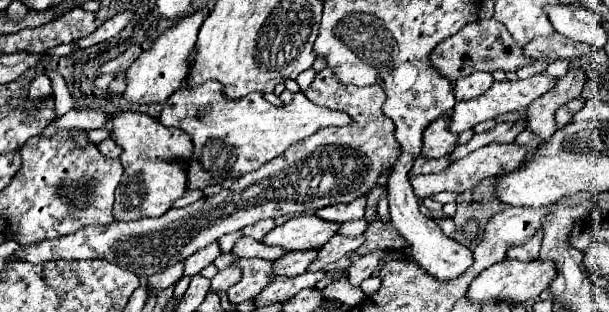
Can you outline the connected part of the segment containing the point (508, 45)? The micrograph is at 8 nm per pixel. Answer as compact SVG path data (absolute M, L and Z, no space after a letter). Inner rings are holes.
M495 18L491 20L477 20L467 24L467 28L461 28L455 36L447 38L445 42L441 42L433 54L431 54L431 64L449 80L457 80L461 76L467 76L475 70L485 70L485 72L495 72L495 70L503 70L503 72L517 72L521 66L531 64L535 60L525 58L521 54L521 48L515 44L513 36L507 32L507 28L503 28L503 24L499 24Z

